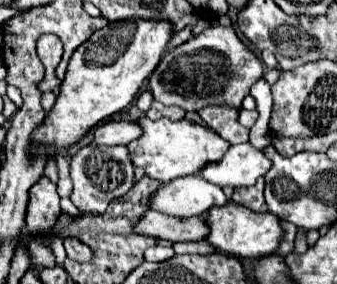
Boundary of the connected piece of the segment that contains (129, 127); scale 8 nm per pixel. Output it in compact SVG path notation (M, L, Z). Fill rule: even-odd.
M134 119L108 121L94 131L94 143L96 145L128 145L140 135L142 135L142 129L138 127L138 123L134 123Z

